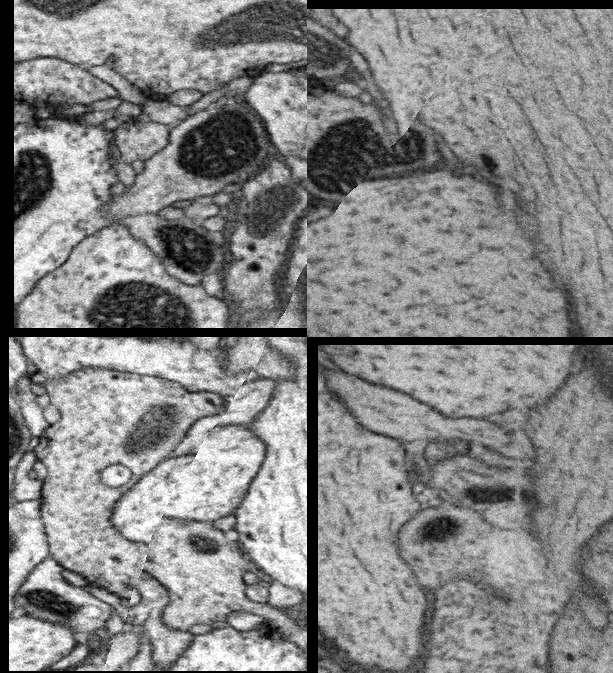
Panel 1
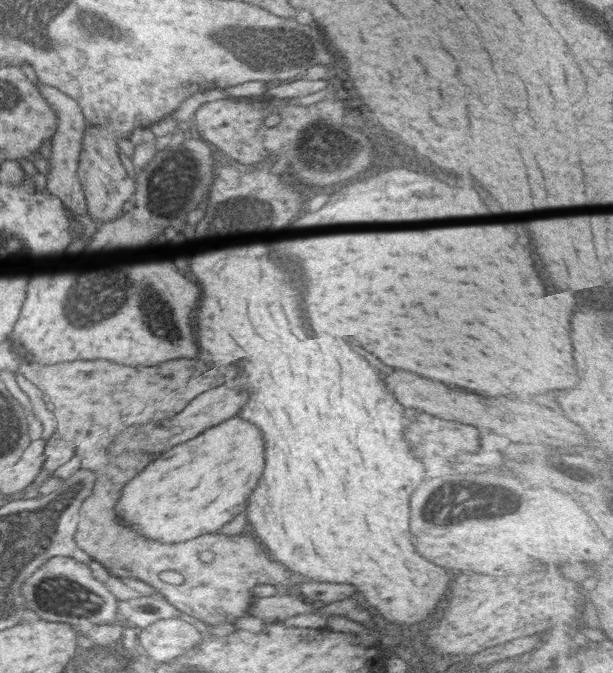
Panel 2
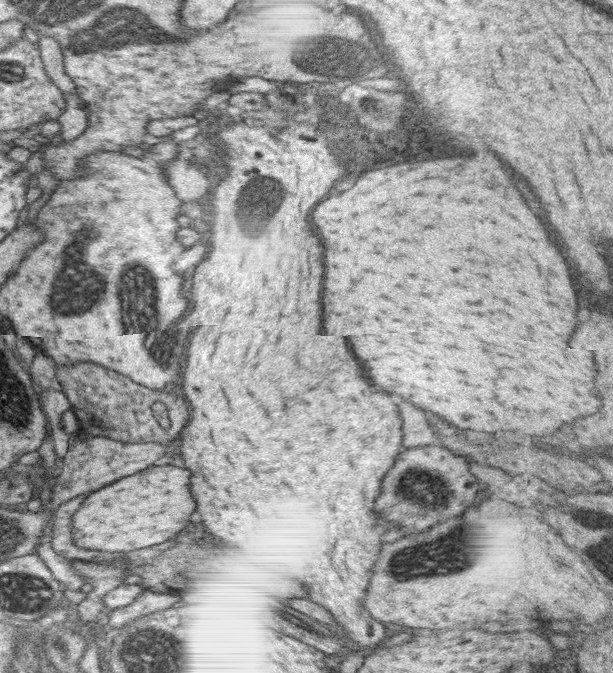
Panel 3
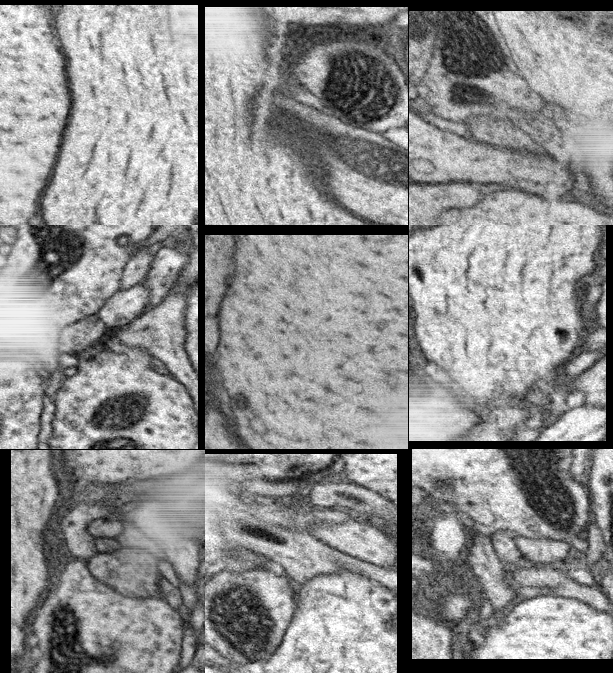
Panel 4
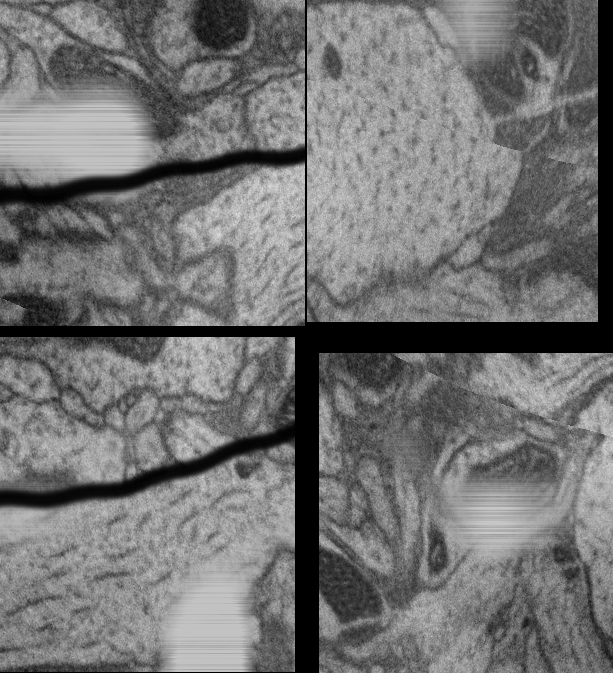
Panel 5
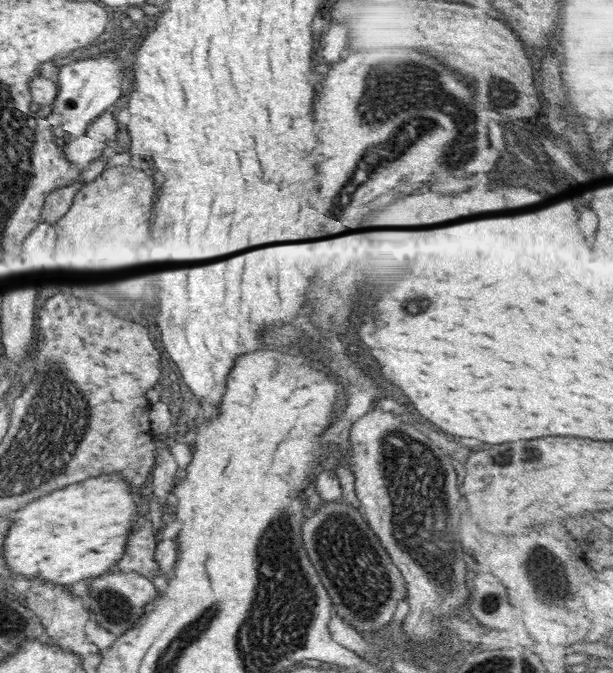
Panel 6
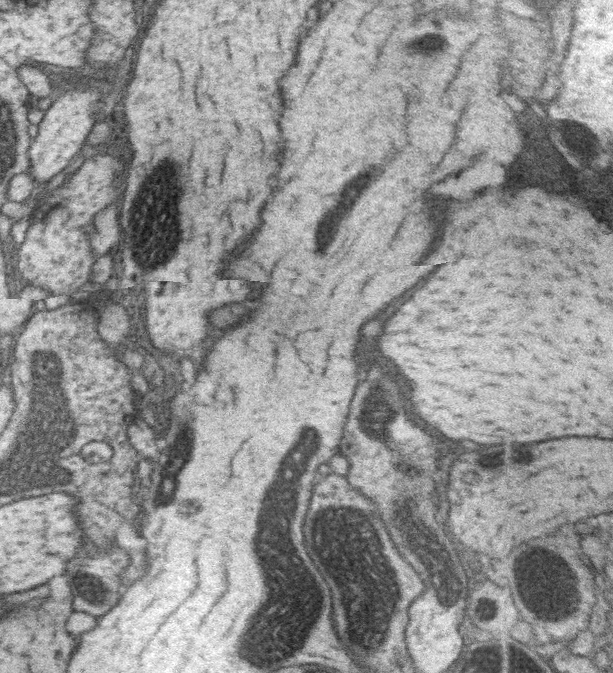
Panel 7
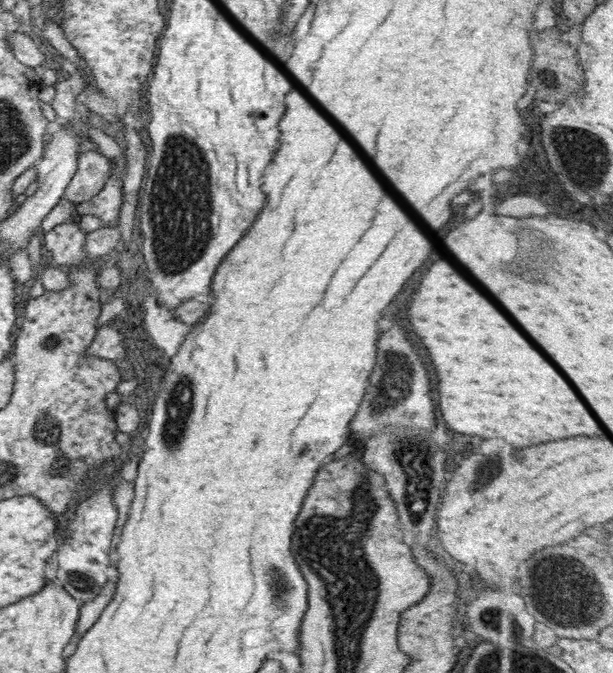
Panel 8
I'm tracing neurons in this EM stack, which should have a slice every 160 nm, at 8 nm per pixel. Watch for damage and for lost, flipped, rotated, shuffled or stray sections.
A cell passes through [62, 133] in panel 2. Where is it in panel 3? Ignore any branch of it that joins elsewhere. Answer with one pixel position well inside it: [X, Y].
[50, 53]

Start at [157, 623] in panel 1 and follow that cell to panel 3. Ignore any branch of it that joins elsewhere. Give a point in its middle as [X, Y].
[148, 602]

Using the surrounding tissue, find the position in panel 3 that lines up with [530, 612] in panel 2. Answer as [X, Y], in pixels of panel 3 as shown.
[492, 663]

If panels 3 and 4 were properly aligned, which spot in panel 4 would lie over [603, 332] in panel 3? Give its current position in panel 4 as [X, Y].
[212, 280]

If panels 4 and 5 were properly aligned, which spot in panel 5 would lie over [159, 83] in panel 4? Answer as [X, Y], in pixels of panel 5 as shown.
[246, 272]

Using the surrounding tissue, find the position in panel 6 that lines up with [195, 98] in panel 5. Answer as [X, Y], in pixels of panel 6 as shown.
[49, 376]

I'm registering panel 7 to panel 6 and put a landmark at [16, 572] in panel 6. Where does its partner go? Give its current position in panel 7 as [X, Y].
[0, 568]

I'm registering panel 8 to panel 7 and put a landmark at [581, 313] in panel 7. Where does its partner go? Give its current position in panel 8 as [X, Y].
[548, 322]

